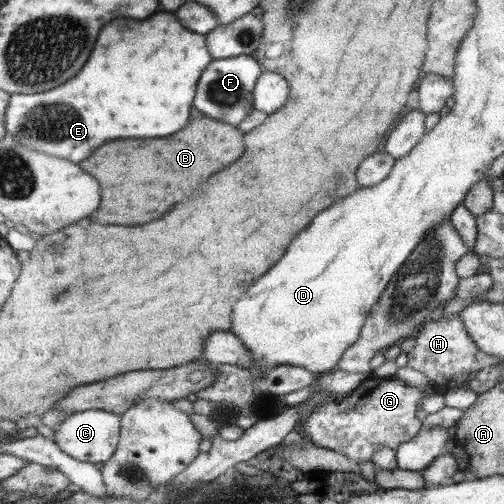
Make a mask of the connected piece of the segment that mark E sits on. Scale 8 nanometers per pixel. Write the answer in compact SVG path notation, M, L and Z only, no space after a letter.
M161 10L152 14L152 20L112 20L112 24L100 32L96 52L92 52L92 60L84 64L84 72L80 72L76 80L68 80L68 84L60 84L60 88L47 92L13 93L10 96L5 111L7 134L14 136L24 147L80 164L104 142L118 138L170 136L182 130L190 122L198 76L207 70L214 57L208 48L207 37L182 26L174 16L170 11Z

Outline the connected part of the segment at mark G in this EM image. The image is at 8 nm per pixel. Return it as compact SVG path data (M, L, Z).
M392 377L366 378L356 390L343 395L339 400L329 398L316 406L308 418L304 418L298 427L312 444L320 448L336 451L350 459L360 461L360 474L375 485L376 465L372 462L376 450L388 447L396 450L400 444L415 438L420 431L420 420L416 418L420 390L406 386L405 382Z

